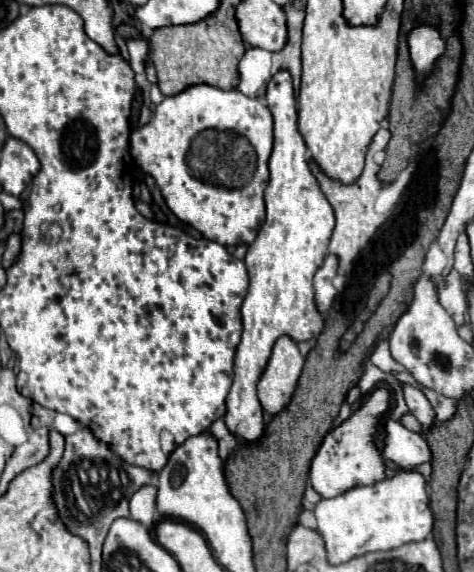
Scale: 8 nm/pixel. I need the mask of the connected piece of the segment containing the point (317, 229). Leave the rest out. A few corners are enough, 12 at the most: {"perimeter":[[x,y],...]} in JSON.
{"perimeter":[[287,71],[265,101],[267,219],[223,417],[265,431],[257,383],[275,341],[317,337],[313,275],[335,227],[305,159]]}

